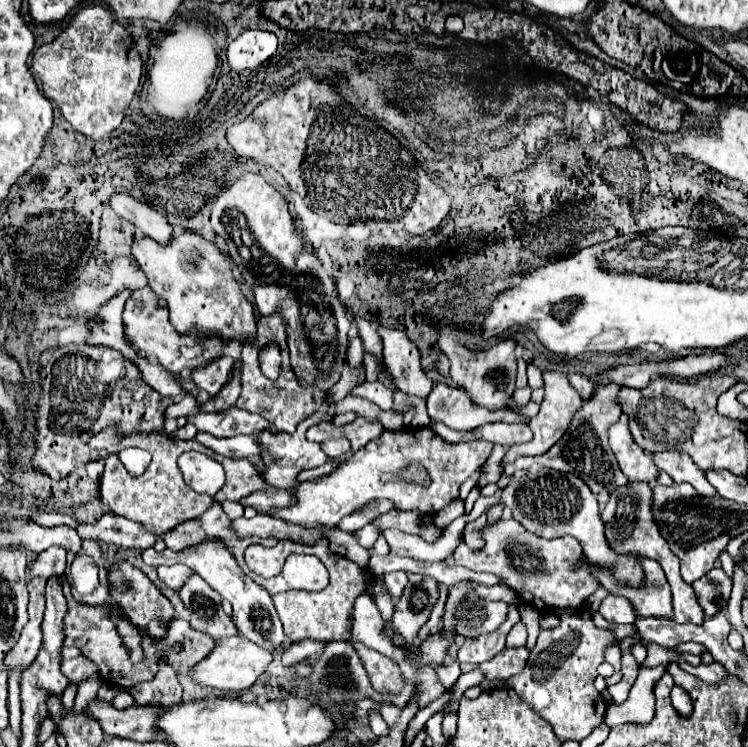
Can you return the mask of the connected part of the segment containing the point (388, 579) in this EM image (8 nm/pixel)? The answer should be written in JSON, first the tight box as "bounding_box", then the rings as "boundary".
{"bounding_box":[385,572,407,598],"boundary":[[[405,572],[385,574],[385,584],[387,584],[389,592],[393,594],[393,598],[399,598],[403,594],[403,588],[407,586],[407,576],[405,576]]]}

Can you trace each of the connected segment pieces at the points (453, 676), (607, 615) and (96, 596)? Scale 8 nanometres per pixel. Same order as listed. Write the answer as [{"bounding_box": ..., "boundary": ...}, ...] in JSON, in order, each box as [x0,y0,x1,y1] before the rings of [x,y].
[{"bounding_box":[435,662,461,688],"boundary":[[[451,662],[451,664],[447,664],[447,666],[443,666],[443,668],[437,668],[435,670],[437,672],[437,678],[439,678],[439,682],[445,686],[445,688],[449,688],[459,676],[461,676],[461,670],[459,670],[459,662]]]},{"bounding_box":[599,596,637,624],"boundary":[[[607,596],[601,602],[599,612],[607,622],[615,622],[615,624],[633,624],[637,618],[629,600],[621,600],[621,596]]]},{"bounding_box":[72,582,113,604],"boundary":[[[99,582],[99,586],[95,588],[95,592],[91,594],[81,595],[75,588],[72,588],[72,595],[78,602],[85,602],[85,604],[113,604],[109,600],[109,584],[107,582]]]}]

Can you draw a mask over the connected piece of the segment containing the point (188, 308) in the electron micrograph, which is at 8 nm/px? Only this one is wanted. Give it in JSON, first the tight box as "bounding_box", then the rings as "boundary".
{"bounding_box":[133,232,255,342],"boundary":[[[195,232],[173,236],[173,244],[161,248],[149,238],[133,242],[133,256],[139,268],[145,272],[151,290],[165,298],[169,306],[169,320],[180,334],[195,328],[199,336],[239,340],[247,342],[255,338],[255,314],[253,306],[239,290],[239,282],[233,278],[231,260],[225,258],[219,248]]]}

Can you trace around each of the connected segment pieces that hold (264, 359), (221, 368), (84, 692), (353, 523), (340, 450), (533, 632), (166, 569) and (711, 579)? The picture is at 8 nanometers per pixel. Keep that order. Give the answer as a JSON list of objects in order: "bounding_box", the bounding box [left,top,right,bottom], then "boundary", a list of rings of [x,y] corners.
[{"bounding_box":[261,344,281,380],"boundary":[[[271,344],[265,350],[261,350],[261,370],[263,370],[263,374],[267,374],[267,378],[277,380],[279,364],[281,364],[281,354],[279,354],[277,346]]]},{"bounding_box":[193,356,233,398],"boundary":[[[223,356],[219,360],[213,360],[213,364],[207,364],[205,368],[193,372],[193,382],[213,398],[231,380],[231,372],[233,372],[233,358]]]},{"bounding_box":[73,673,104,713],"boundary":[[[98,673],[93,674],[87,680],[78,684],[78,690],[75,697],[73,711],[79,713],[87,706],[87,704],[96,698],[97,691],[101,687],[104,680]]]},{"bounding_box":[335,502,393,532],"boundary":[[[389,502],[371,504],[371,508],[367,508],[367,510],[361,510],[361,512],[355,512],[355,514],[351,514],[351,516],[347,516],[347,518],[345,518],[345,520],[341,520],[335,528],[343,530],[343,532],[355,532],[355,530],[363,528],[365,524],[369,524],[375,516],[379,516],[379,514],[383,514],[383,512],[391,510],[391,508],[393,508],[393,504],[389,504]]]},{"bounding_box":[321,440,349,458],"boundary":[[[327,440],[321,444],[321,450],[329,456],[329,458],[337,458],[341,454],[347,454],[349,448],[349,440]]]},{"bounding_box":[518,603,541,650],"boundary":[[[525,603],[519,604],[518,608],[521,614],[521,622],[525,624],[528,633],[527,648],[531,650],[541,630],[540,626],[541,614],[537,609],[535,609],[529,604]]]},{"bounding_box":[157,566,193,590],"boundary":[[[157,566],[157,572],[159,572],[159,578],[173,590],[179,590],[193,574],[193,570],[185,566]]]},{"bounding_box":[691,568,731,618],"boundary":[[[713,568],[703,578],[695,580],[691,586],[707,618],[727,608],[727,600],[731,594],[731,580],[721,568]]]}]

